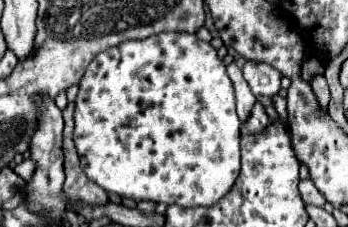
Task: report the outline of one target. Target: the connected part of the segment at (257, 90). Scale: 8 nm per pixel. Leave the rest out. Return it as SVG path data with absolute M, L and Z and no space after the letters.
M246 62L242 68L244 80L248 82L250 90L254 96L274 96L280 90L280 78L282 74L270 68L268 64L258 64L258 62Z

